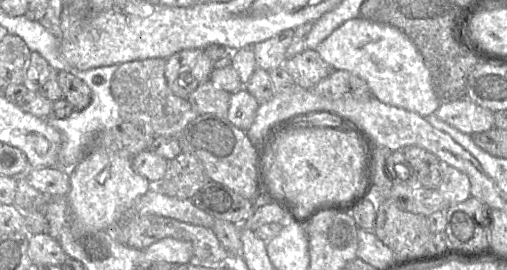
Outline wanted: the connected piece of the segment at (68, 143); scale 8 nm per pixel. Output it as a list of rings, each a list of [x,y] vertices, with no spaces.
[[[118,64],[99,66],[89,70],[71,70],[75,76],[84,81],[92,91],[91,103],[81,111],[75,111],[70,117],[58,119],[50,116],[46,118],[49,125],[57,129],[62,137],[58,152],[58,165],[64,169],[71,169],[79,163],[94,145],[94,137],[101,131],[108,130],[121,123],[119,105],[111,93],[111,80],[118,68]]]

